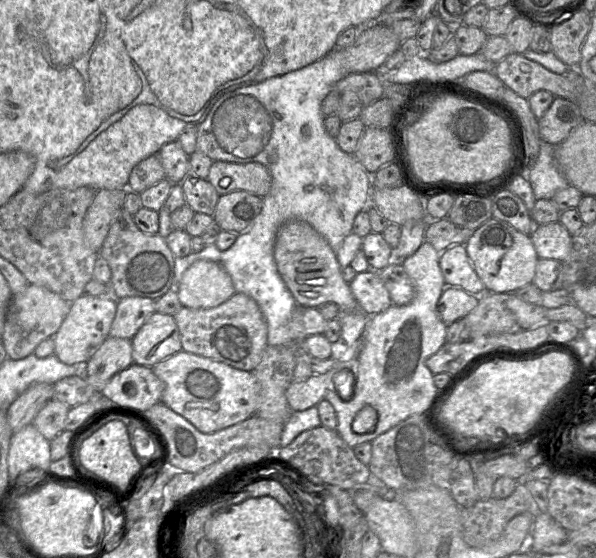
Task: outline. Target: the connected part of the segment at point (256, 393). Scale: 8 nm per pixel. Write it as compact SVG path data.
M183 350L152 368L163 383L161 402L203 433L213 433L242 422L254 415L259 407L260 386L253 372Z

